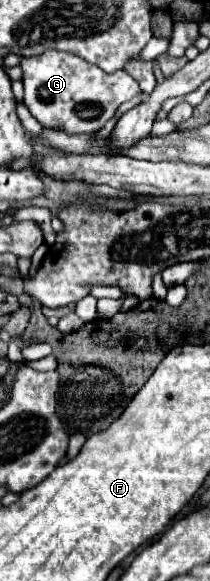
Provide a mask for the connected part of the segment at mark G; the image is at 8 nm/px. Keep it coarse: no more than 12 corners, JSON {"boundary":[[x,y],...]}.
{"boundary":[[77,54],[21,58],[31,114],[69,134],[97,132],[133,96],[125,72]]}

